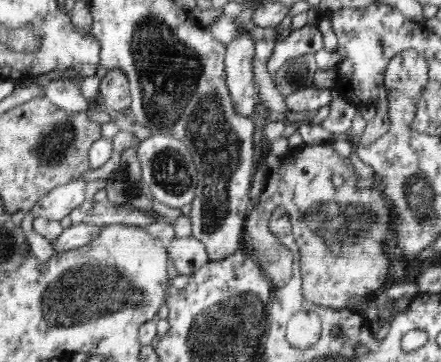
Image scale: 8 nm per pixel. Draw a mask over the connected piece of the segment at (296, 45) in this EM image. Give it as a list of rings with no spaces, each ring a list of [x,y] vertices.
[[[307,24],[300,29],[289,30],[287,34],[287,37],[276,42],[268,59],[267,69],[273,75],[284,63],[324,49],[323,35],[317,26]]]

